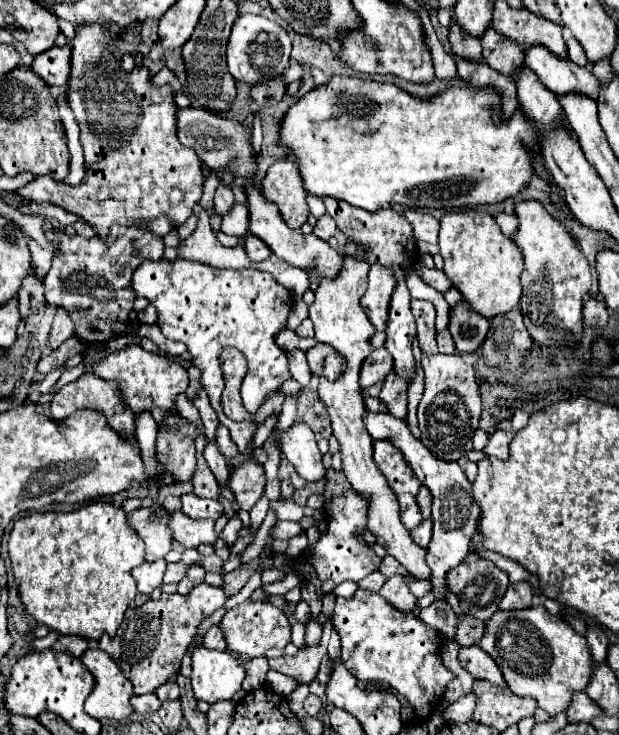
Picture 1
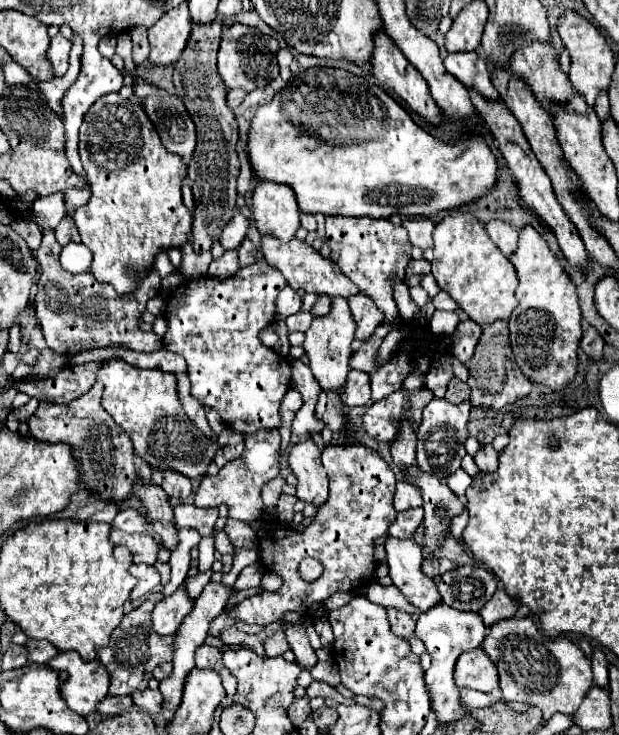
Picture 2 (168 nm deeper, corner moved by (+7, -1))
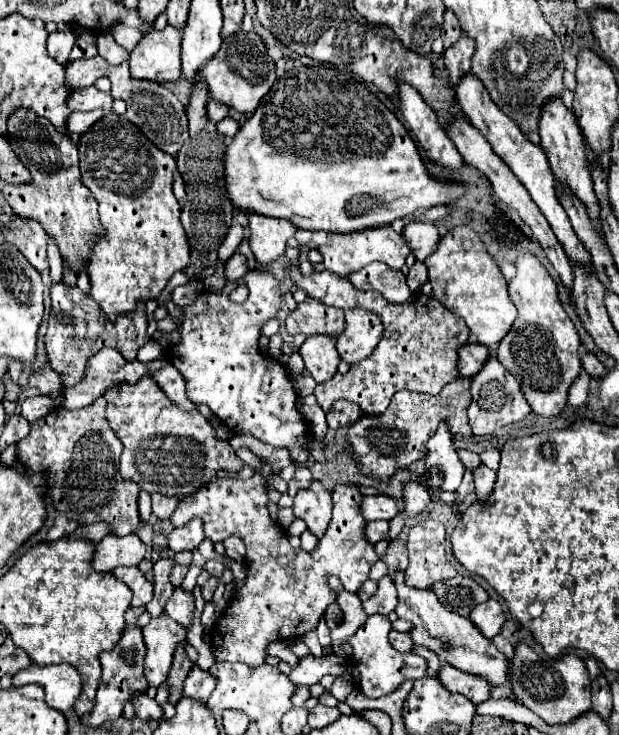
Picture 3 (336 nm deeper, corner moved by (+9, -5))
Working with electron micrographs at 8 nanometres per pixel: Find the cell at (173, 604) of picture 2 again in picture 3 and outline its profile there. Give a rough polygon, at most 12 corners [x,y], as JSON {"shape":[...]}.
{"shape":[[165,613],[143,629],[143,675],[149,687],[167,679],[187,631]]}

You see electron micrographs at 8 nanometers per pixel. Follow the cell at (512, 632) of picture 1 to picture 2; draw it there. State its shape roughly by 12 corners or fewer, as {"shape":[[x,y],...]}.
{"shape":[[531,617],[497,621],[483,651],[503,699],[575,713],[591,659]]}

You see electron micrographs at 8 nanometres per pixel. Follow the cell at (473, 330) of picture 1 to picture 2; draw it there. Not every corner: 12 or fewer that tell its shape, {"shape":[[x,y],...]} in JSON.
{"shape":[[461,321],[453,333],[451,353],[465,363],[473,357],[481,327]]}

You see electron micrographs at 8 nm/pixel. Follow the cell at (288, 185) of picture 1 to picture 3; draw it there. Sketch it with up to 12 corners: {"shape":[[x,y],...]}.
{"shape":[[249,215],[249,247],[261,267],[277,261],[295,225]]}

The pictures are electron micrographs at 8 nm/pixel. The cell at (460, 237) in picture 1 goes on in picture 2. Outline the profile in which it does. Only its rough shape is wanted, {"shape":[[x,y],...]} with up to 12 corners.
{"shape":[[471,213],[433,231],[433,277],[479,325],[509,319],[517,271]]}

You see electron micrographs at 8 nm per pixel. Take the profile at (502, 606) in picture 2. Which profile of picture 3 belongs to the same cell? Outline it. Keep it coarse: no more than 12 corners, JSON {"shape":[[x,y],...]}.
{"shape":[[487,599],[469,619],[487,639],[505,623],[499,601]]}

